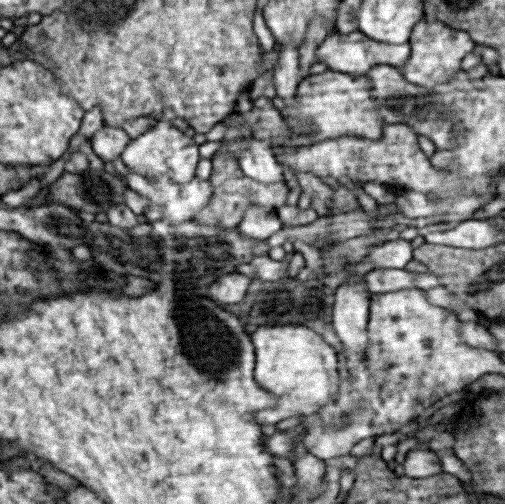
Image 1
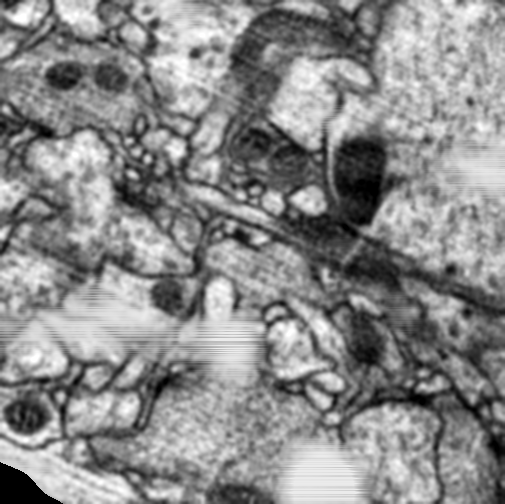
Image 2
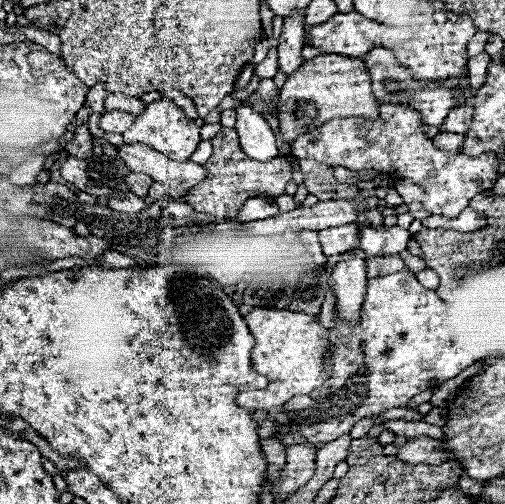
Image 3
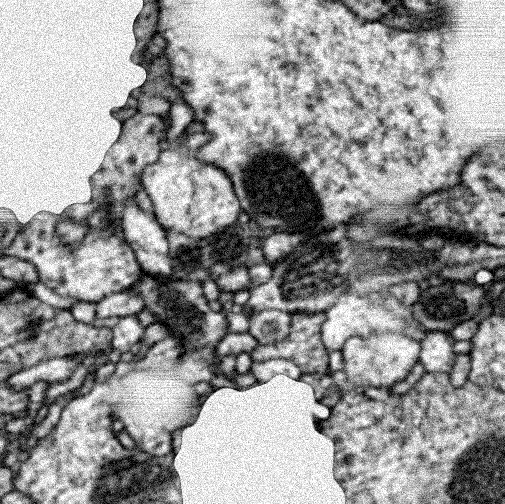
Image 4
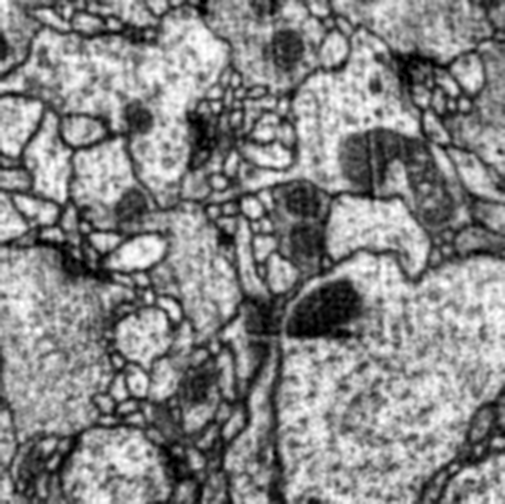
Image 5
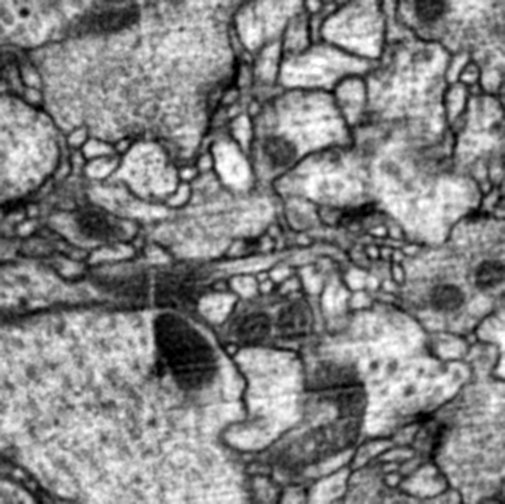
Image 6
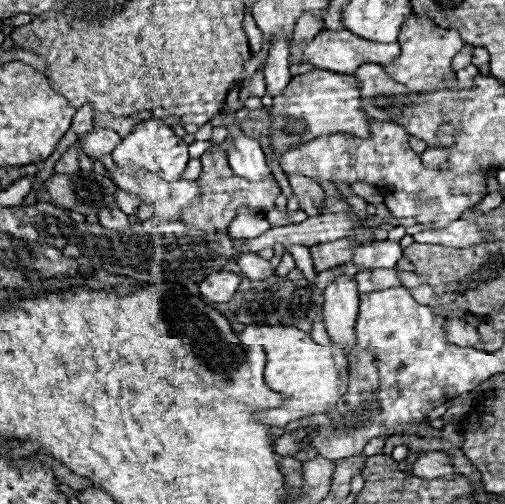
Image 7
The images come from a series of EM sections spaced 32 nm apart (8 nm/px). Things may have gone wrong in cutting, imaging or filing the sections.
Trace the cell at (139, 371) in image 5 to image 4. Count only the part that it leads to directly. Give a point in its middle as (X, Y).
(437, 355)

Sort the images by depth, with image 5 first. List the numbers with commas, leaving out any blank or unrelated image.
5, 6, 2, 3, 7, 1, 4

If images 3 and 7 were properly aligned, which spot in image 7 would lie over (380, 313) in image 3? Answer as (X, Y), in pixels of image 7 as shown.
(371, 328)

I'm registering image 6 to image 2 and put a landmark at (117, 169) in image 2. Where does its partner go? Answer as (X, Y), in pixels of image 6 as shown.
(392, 226)

